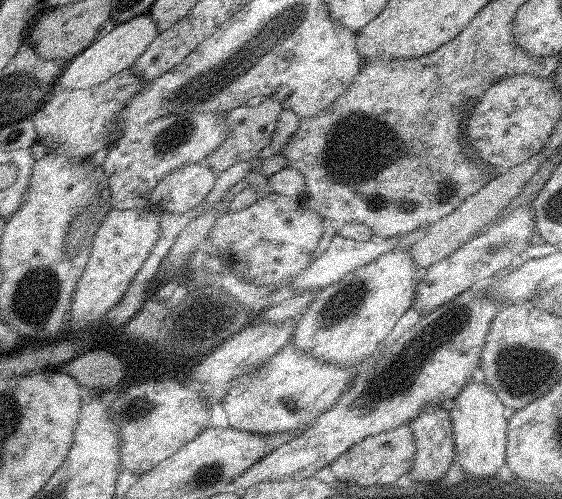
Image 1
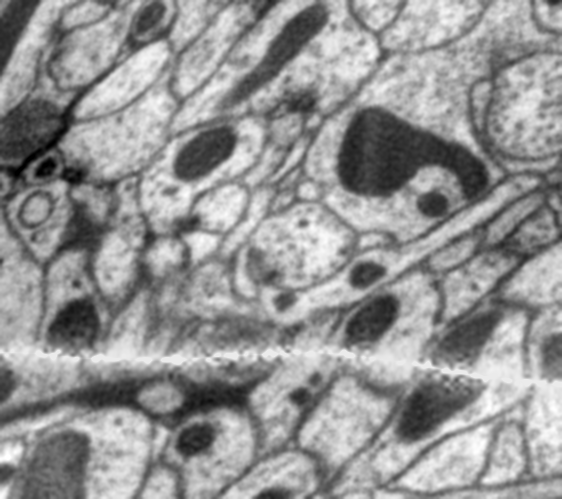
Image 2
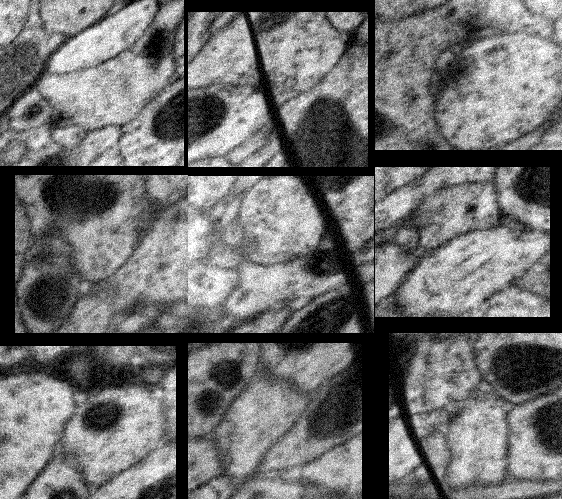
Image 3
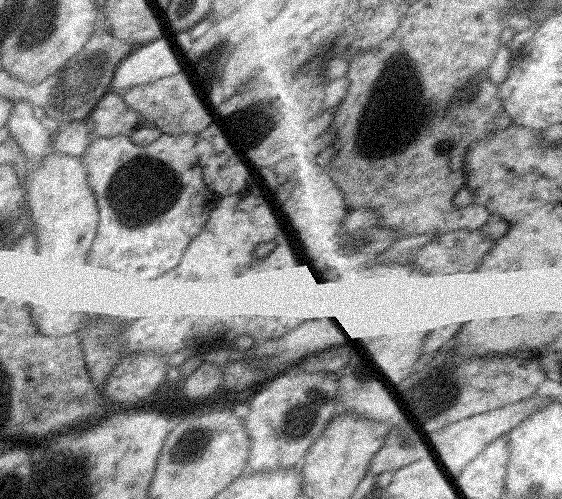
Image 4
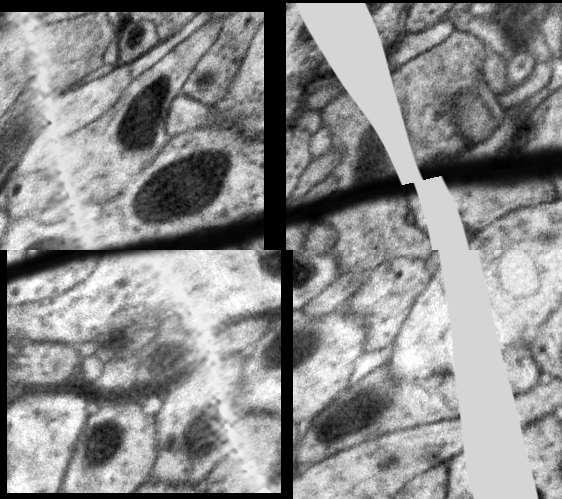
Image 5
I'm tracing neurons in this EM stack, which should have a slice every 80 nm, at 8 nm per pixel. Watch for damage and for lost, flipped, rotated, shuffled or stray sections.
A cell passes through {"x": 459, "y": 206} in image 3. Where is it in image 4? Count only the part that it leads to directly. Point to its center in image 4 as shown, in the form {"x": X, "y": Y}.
{"x": 518, "y": 172}

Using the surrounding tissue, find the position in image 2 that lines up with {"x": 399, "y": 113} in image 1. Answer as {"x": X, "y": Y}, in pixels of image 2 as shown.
{"x": 420, "y": 112}

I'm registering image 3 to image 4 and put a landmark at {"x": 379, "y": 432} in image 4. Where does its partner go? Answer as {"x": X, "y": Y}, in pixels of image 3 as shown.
{"x": 285, "y": 421}

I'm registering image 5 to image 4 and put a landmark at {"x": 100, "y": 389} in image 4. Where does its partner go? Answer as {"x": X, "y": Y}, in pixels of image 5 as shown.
{"x": 16, "y": 358}

